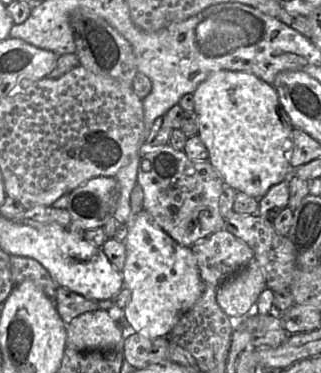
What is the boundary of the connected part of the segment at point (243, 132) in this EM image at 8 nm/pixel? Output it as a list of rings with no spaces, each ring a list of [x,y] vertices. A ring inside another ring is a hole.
[[[219,70],[210,74],[201,82],[193,92],[194,112],[197,116],[198,135],[208,151],[208,161],[216,169],[224,183],[238,192],[243,192],[256,199],[262,198],[270,187],[281,183],[283,180],[289,181],[288,173],[291,171],[290,154],[293,148],[292,131],[294,129],[291,120],[283,109],[278,94],[273,85],[259,79],[255,75],[243,71]]]

